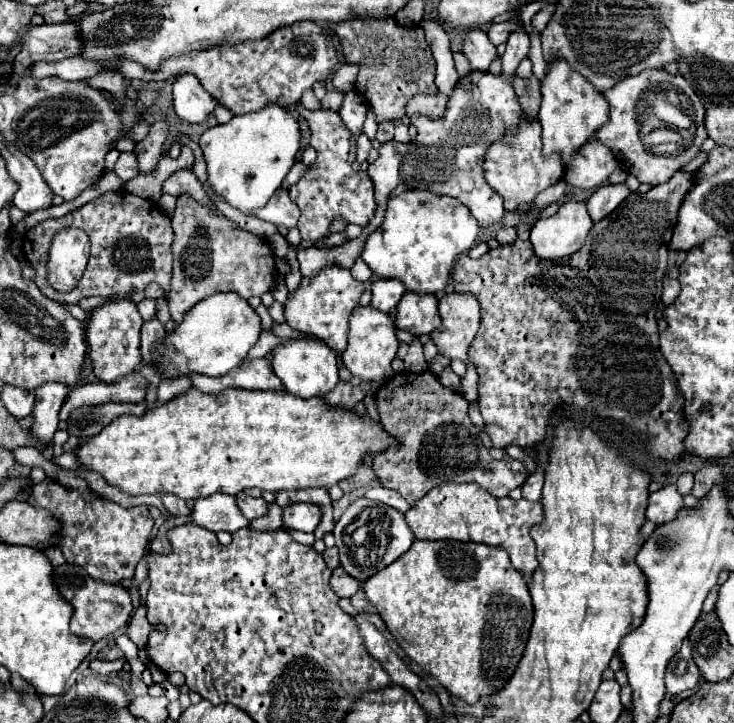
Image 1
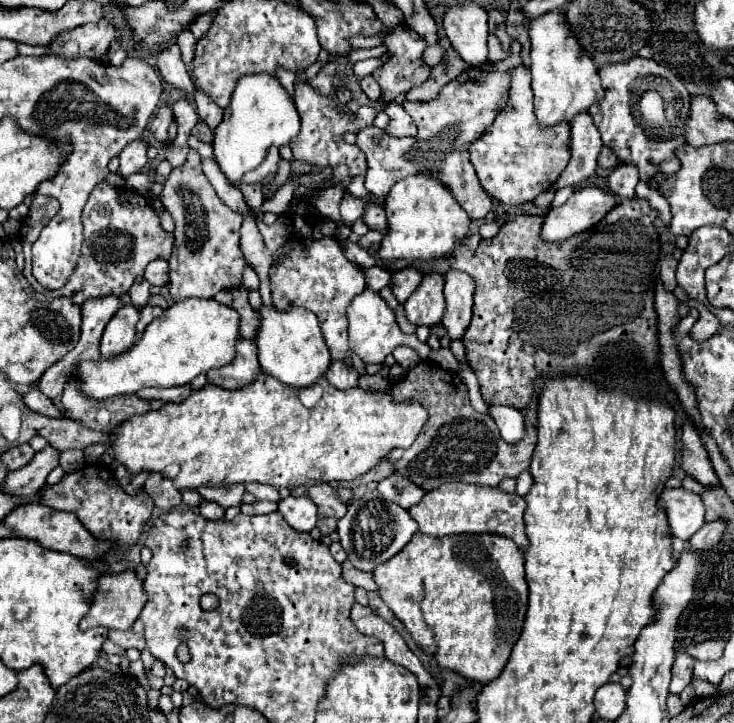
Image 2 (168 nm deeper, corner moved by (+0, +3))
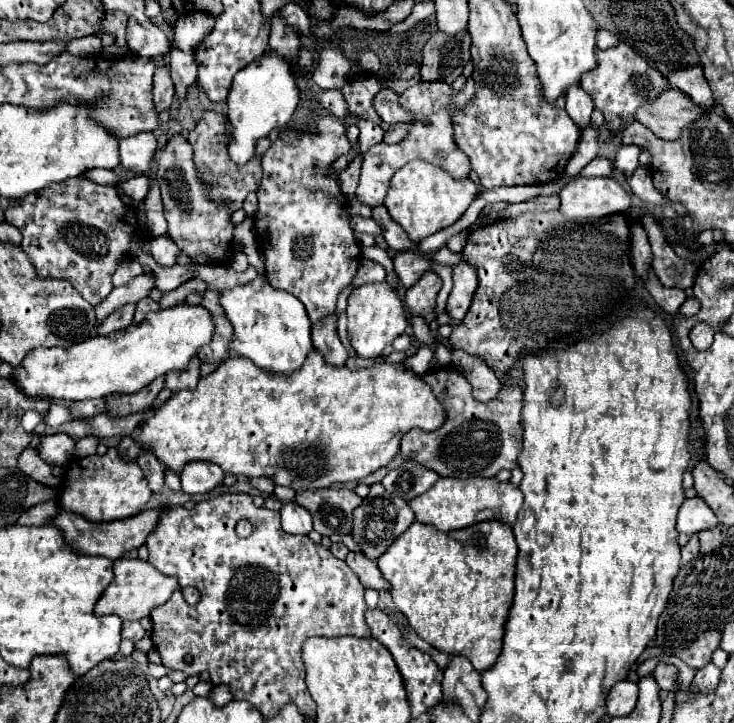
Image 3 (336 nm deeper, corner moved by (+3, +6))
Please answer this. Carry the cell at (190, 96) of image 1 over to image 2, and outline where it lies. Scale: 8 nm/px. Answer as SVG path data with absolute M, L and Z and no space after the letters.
M177 44L165 46L157 52L157 68L161 72L161 76L173 84L175 88L185 92L185 98L191 100L193 98L193 84L189 80L189 74L185 70L185 64L181 60L181 50Z

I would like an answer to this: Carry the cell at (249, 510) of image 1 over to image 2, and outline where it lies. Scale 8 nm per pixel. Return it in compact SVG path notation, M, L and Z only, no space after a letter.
M199 486L197 490L201 494L203 500L209 500L209 502L217 502L219 506L223 508L229 508L229 506L237 506L241 504L241 496L245 492L245 486Z

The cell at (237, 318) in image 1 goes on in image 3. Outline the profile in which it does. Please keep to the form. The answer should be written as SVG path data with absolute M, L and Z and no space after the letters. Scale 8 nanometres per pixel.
M180 303L146 315L142 323L134 323L122 331L100 337L94 335L68 349L50 347L28 353L18 369L14 369L16 385L30 397L52 397L66 401L98 399L112 393L136 393L160 375L184 371L198 355L198 349L214 339L212 313L202 305Z

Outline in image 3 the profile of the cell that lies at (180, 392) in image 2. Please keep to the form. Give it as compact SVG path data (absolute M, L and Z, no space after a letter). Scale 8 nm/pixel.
M194 357L194 363L190 363L186 371L166 375L164 387L170 389L172 393L178 393L178 391L182 391L182 389L194 389L196 383L198 383L198 379L200 379L200 375L198 375L198 365L200 365L200 361L198 361L198 357Z

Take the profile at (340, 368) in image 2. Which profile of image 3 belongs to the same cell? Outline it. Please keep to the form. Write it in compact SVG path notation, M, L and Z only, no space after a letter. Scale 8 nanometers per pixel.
M330 315L324 319L324 323L318 323L312 327L312 343L314 349L318 349L324 357L324 361L332 367L346 365L348 351L344 349L342 341L336 335L336 317Z

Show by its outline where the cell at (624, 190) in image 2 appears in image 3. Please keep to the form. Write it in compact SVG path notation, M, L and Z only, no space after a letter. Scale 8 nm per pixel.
M622 145L614 159L614 171L618 171L624 177L630 177L638 167L638 153L640 149L636 145Z

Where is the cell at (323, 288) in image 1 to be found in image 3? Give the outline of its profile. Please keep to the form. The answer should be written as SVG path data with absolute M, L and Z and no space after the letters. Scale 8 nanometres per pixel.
M318 117L310 123L308 131L302 133L298 145L290 145L278 139L262 157L264 177L258 189L260 205L256 213L256 239L266 259L266 279L272 287L284 289L298 297L304 303L312 323L318 323L336 311L338 295L342 289L350 287L360 265L360 247L354 239L354 231L350 229L348 219L340 217L346 199L338 185L338 173L330 171L330 163L348 151L350 143L346 139L346 125L332 117Z

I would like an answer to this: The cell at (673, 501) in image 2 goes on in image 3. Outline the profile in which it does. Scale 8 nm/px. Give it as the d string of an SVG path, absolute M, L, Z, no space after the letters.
M698 495L684 499L684 503L678 511L678 533L692 535L702 529L710 529L716 523L718 523L718 519L712 513L712 509L704 503L704 499L700 499Z

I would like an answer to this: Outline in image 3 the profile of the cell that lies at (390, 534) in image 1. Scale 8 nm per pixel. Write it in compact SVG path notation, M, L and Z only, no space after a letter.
M374 483L374 485L370 485L368 497L354 511L352 533L350 535L360 545L362 555L372 559L372 561L376 561L394 543L394 539L400 533L404 533L406 527L410 527L412 523L414 523L414 513L408 507L408 503L404 499L398 499L398 497L386 493L386 489L380 483Z

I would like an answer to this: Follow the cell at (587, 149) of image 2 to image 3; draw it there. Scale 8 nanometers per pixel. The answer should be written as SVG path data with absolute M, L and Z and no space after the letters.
M572 87L572 91L566 93L566 113L572 117L572 121L580 127L584 133L590 125L590 115L594 111L592 99L588 93L584 93L582 87Z

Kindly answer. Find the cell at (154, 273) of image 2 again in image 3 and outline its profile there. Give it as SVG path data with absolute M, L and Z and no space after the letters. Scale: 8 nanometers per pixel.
M152 237L150 241L150 251L152 251L152 257L158 265L162 267L168 267L168 265L174 265L176 263L176 255L180 253L176 243L170 239L170 237Z

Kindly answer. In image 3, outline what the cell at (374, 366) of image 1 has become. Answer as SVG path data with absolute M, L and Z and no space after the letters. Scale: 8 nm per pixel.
M386 281L356 287L348 297L346 315L348 315L348 341L354 347L354 351L364 359L378 357L382 349L390 345L398 335L402 335L408 327L408 317L402 307L402 301L398 299L396 291L388 287Z

